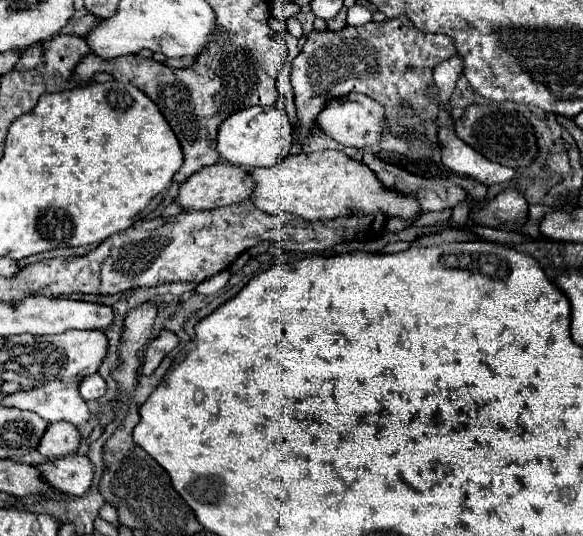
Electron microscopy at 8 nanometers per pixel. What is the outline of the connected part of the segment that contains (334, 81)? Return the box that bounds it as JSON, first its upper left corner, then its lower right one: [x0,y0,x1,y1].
[290,16,456,134]

